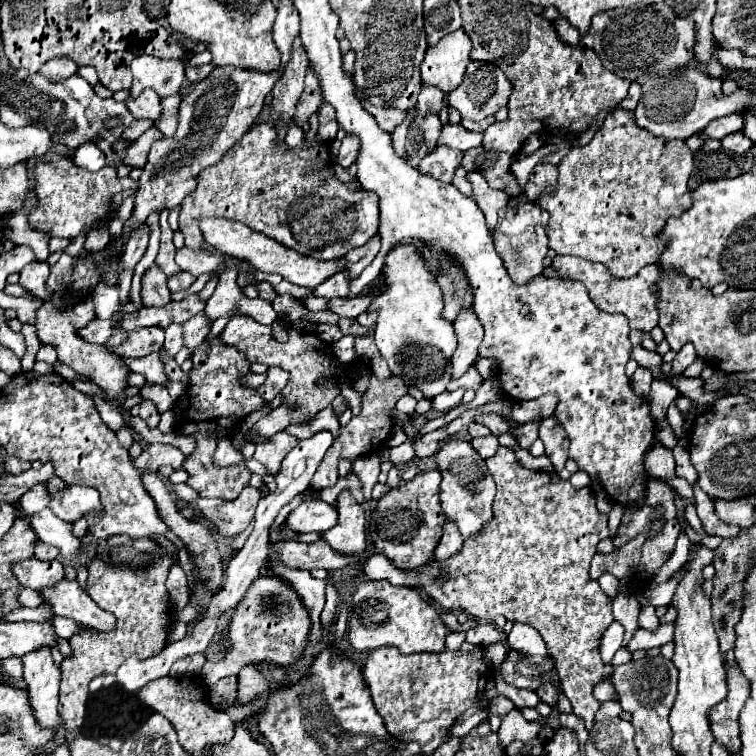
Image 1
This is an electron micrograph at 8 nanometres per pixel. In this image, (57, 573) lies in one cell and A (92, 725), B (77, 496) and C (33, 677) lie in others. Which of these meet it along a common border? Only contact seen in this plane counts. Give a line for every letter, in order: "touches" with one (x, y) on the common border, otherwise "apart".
A: apart
B: apart
C: apart

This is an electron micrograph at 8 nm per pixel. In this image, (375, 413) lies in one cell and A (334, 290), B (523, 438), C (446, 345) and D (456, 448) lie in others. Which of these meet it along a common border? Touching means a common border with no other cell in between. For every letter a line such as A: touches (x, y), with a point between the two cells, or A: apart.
A: apart
B: apart
C: touches (401, 380)
D: apart

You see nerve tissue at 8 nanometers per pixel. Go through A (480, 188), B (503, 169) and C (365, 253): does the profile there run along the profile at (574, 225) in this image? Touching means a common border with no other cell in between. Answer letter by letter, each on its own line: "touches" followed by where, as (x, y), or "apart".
A: apart
B: apart
C: apart

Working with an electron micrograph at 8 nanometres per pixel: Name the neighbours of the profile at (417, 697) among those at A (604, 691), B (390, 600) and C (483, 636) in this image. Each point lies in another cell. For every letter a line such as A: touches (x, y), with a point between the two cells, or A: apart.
A: apart
B: touches (404, 653)
C: touches (474, 643)

